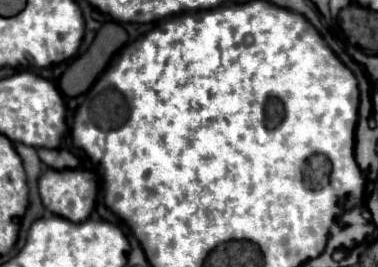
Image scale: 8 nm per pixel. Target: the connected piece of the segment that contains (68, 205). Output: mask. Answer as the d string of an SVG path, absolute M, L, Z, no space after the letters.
M46 169L38 179L38 189L44 207L54 215L68 217L68 221L86 221L96 201L96 175L84 169Z

